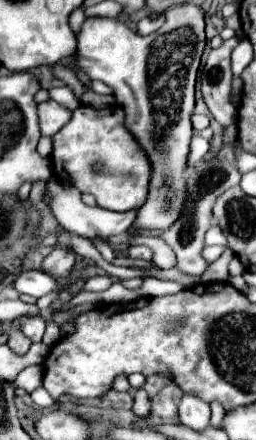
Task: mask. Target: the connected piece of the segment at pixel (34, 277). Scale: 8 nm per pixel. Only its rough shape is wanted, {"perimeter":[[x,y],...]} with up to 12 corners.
{"perimeter":[[26,271],[16,291],[44,297],[60,291],[58,279],[42,271]]}

